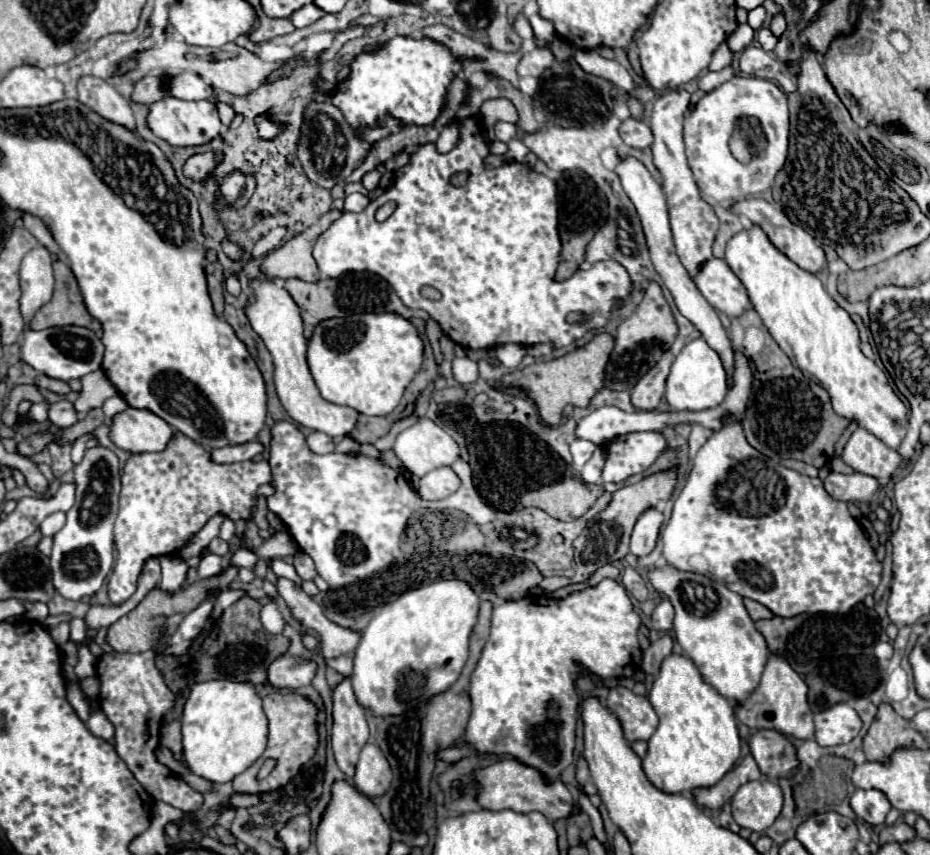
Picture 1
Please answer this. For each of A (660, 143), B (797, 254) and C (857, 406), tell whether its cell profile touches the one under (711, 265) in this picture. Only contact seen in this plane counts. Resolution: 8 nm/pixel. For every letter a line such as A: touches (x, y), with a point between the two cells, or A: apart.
A: touches (702, 264)
B: apart
C: touches (739, 280)

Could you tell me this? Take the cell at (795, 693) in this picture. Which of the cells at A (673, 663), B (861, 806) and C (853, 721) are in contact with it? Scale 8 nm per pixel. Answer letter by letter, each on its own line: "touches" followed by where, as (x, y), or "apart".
A: touches (734, 715)
B: apart
C: touches (813, 725)

